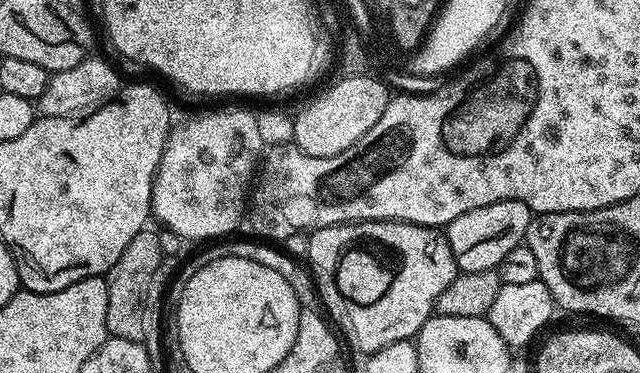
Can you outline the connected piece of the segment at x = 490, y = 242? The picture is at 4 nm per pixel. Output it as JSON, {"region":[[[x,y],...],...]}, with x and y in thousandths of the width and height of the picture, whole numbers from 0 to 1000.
{"region":[[[806,534],[752,550],[752,560],[733,560],[733,571],[720,571],[720,582],[714,582],[695,611],[719,729],[775,724],[781,700],[822,643],[831,584],[831,566]]]}

